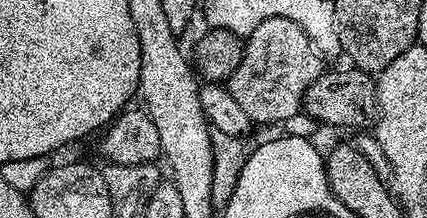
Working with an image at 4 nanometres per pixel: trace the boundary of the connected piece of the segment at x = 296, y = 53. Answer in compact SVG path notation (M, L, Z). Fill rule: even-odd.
M267 17L245 38L241 63L237 63L237 71L227 78L225 86L252 122L286 123L290 117L300 116L305 91L324 72L322 60L319 50L297 22L288 17Z

